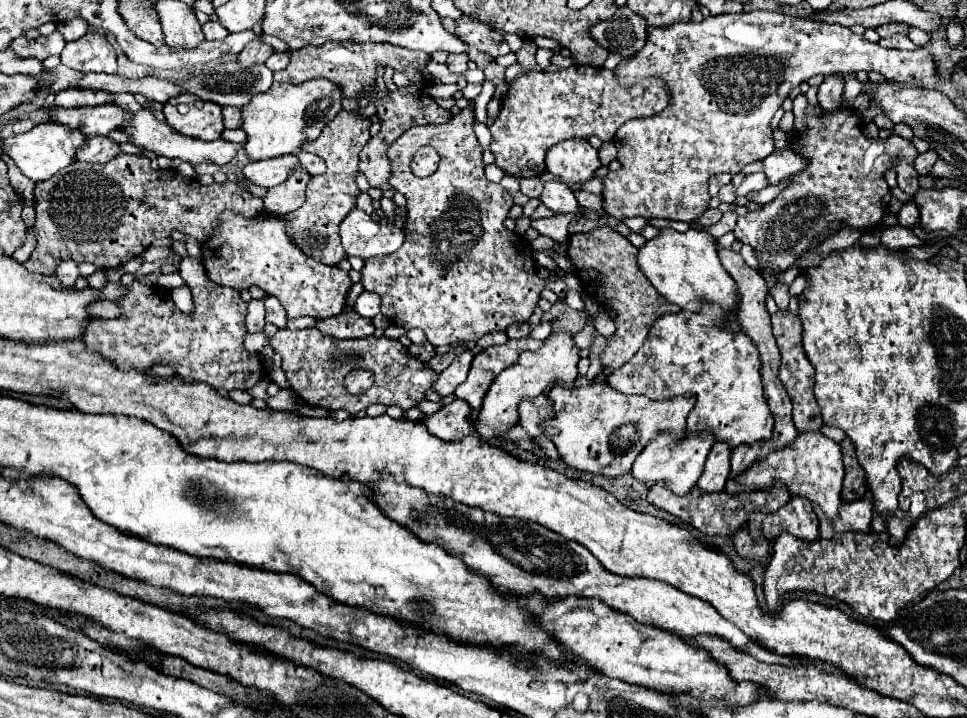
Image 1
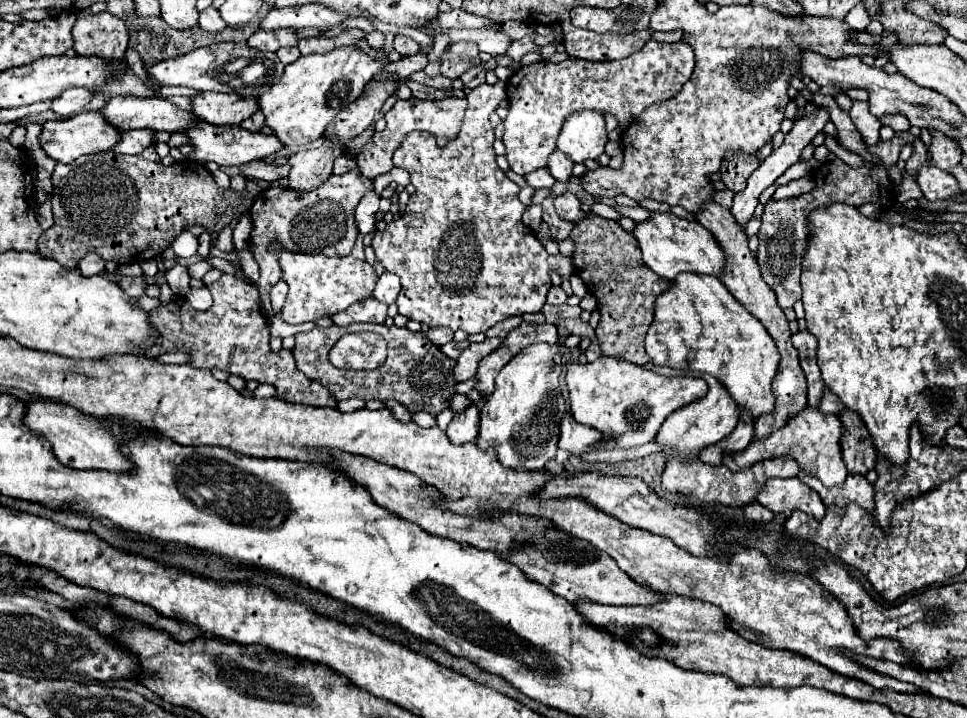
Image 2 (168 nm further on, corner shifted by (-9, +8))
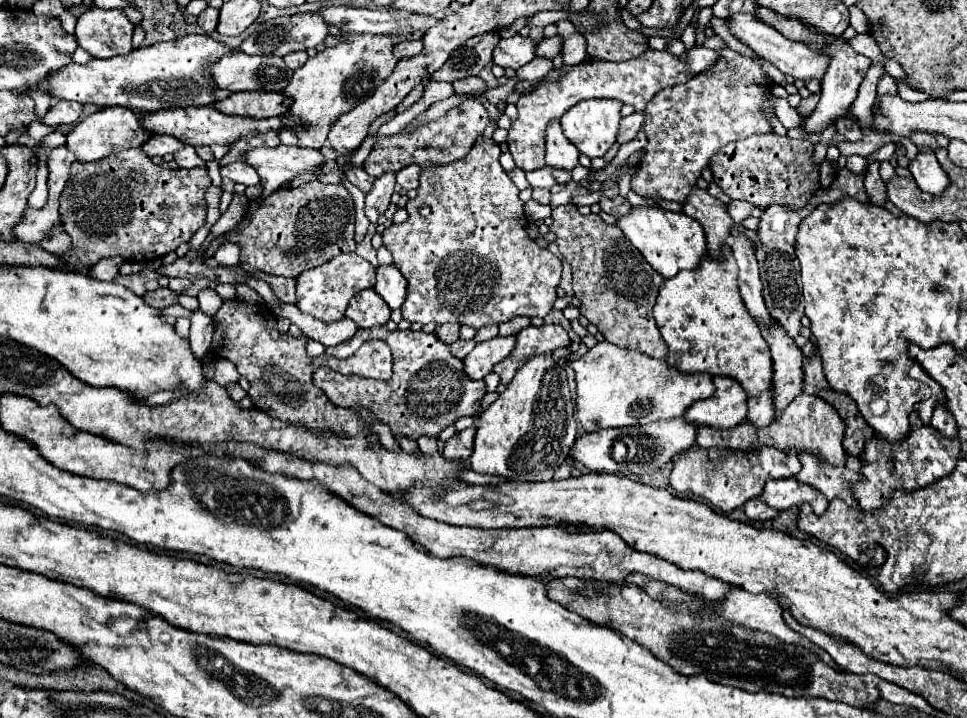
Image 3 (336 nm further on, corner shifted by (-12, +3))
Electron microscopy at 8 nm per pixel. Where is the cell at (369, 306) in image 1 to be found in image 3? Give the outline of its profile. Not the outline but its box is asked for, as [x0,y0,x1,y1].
[376,266,406,308]

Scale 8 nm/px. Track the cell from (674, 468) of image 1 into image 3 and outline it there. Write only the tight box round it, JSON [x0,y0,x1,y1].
[684,376,746,430]

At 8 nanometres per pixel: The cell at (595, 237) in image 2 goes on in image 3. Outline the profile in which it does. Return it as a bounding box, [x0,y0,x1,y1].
[552,204,666,358]

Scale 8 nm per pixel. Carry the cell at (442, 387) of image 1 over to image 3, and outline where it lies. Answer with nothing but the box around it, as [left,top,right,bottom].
[464,336,516,380]

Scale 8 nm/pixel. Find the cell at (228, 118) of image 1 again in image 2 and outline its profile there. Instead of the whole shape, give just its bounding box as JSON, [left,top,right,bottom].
[240,111,265,133]

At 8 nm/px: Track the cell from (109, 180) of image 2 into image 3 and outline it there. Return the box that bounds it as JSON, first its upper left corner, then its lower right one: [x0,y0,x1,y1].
[60,148,210,274]

